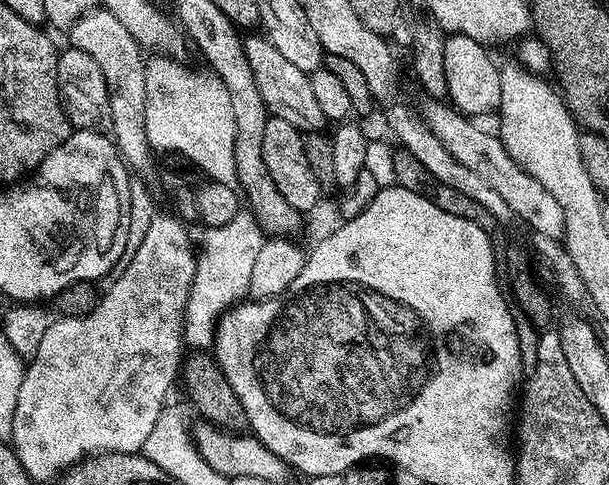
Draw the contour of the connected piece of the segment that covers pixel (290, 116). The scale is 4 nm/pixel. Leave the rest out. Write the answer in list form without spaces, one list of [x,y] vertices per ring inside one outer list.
[[[265,36],[244,39],[247,63],[256,76],[256,87],[263,97],[265,109],[274,118],[285,120],[302,132],[322,131],[327,119],[316,101],[308,74],[291,64]]]

